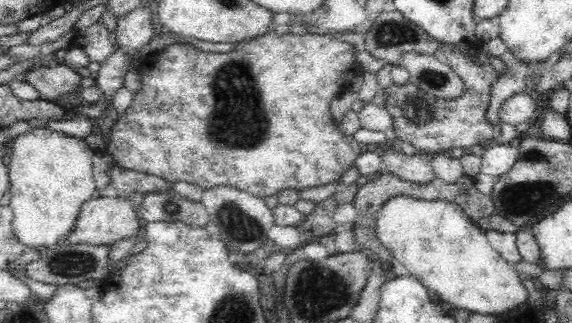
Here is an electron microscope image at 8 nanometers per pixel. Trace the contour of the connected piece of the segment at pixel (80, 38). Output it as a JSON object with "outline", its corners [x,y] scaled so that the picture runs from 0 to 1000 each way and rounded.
{"outline":[[[173,65],[150,90],[135,96],[128,142],[135,142],[156,176],[156,186],[173,201],[185,195],[208,149],[194,127],[191,93]]]}

